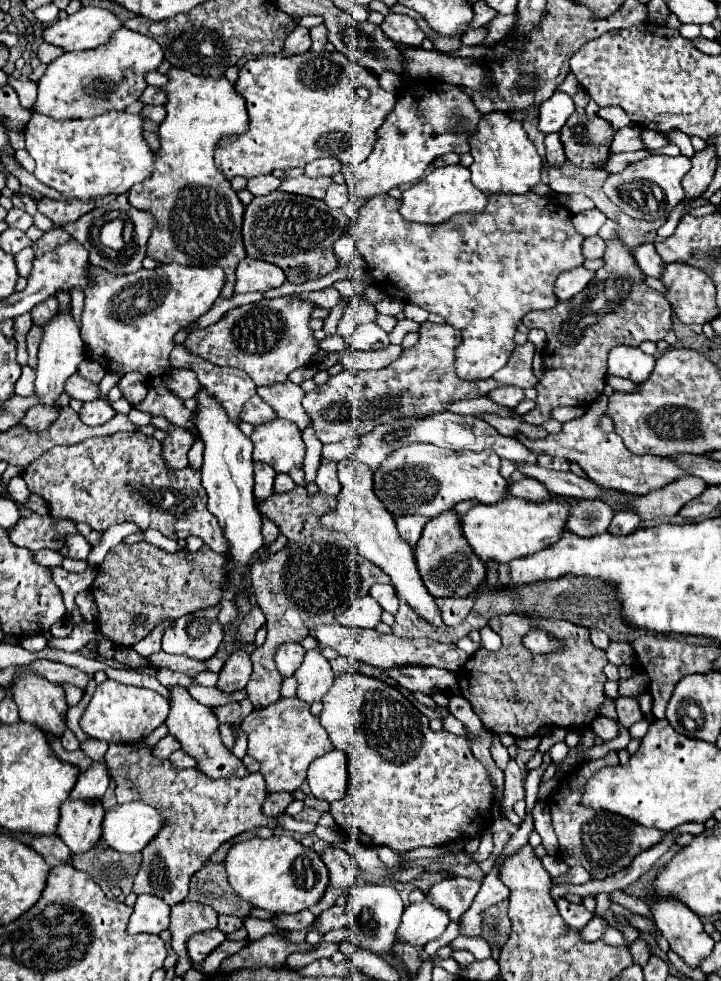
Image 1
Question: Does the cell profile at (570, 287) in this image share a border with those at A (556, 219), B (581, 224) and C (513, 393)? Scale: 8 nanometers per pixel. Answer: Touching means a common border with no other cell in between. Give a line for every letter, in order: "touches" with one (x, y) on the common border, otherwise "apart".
A: touches (558, 276)
B: apart
C: apart

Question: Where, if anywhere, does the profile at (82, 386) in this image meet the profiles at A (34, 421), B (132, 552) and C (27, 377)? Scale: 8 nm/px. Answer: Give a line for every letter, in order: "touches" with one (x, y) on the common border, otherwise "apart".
A: apart
B: apart
C: apart

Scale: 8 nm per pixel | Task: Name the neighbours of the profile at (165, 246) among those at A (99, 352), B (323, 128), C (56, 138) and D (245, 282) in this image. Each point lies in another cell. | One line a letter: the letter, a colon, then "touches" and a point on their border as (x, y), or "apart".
A: touches (201, 266)
B: touches (231, 135)
C: touches (145, 177)
D: touches (235, 273)

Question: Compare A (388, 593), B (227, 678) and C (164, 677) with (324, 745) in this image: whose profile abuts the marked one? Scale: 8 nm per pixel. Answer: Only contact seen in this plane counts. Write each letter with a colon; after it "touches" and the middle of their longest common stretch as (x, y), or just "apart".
A: apart
B: apart
C: apart

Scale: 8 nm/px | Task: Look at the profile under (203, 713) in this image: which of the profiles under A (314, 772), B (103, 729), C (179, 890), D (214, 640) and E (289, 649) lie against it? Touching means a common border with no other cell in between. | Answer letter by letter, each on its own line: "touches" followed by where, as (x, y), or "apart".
A: apart
B: touches (168, 710)
C: touches (221, 777)
D: apart
E: apart

